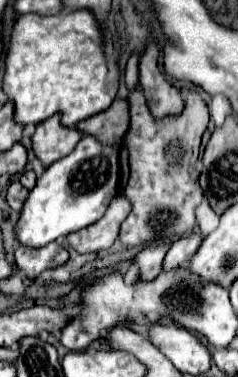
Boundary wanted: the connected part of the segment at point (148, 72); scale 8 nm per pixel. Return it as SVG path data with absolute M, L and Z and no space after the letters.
M147 42L147 48L139 62L139 84L149 102L155 118L165 118L181 112L183 98L179 88L159 70L159 48L157 42Z

